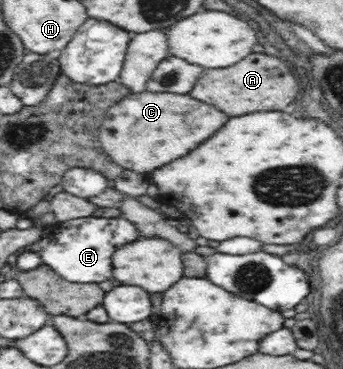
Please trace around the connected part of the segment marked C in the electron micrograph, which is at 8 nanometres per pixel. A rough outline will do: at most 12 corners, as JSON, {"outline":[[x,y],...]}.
{"outline":[[130,93],[106,109],[103,152],[148,175],[228,116],[188,94]]}

